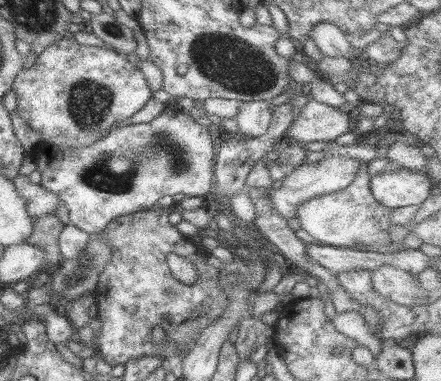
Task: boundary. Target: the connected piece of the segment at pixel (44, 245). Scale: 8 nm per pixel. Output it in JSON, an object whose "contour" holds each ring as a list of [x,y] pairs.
{"contour":[[[54,213],[43,214],[33,220],[31,235],[22,243],[43,250],[45,261],[54,264],[61,260],[59,248],[57,247],[57,238],[62,227],[63,224]]]}

